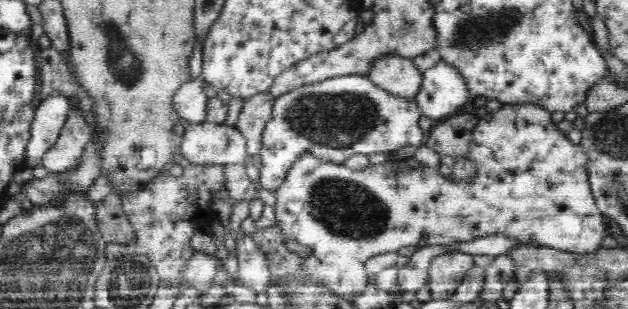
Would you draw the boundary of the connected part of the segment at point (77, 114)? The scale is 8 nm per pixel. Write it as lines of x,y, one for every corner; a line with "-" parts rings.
70,99
70,111
68,119
56,140
56,143
44,154
40,164
42,164
49,173
62,175
66,171
72,171
86,145
91,141
91,135
94,128
91,128
84,119
84,112
79,108
78,102

